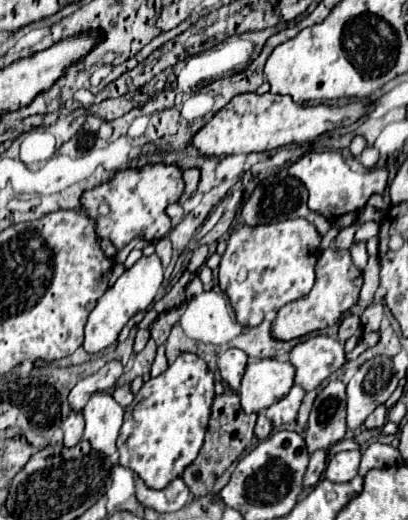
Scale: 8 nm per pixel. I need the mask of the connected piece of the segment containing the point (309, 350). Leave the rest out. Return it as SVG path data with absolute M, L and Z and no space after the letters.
M311 336L297 344L289 354L295 366L295 384L305 392L315 390L323 380L337 372L345 362L345 348L335 336Z

